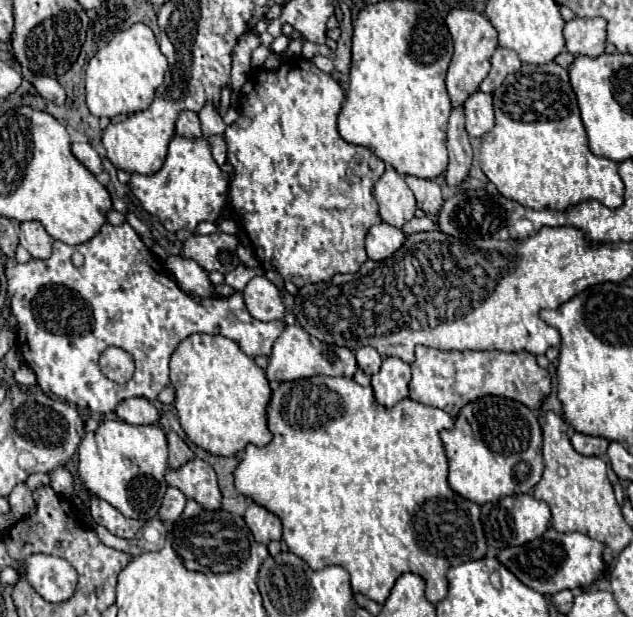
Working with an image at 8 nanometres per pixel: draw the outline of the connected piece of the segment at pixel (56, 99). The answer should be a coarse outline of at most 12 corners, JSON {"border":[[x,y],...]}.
{"border":[[34,76],[34,88],[54,104],[66,102],[56,78]]}

